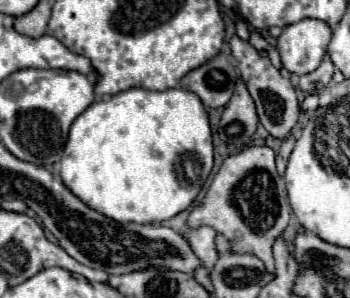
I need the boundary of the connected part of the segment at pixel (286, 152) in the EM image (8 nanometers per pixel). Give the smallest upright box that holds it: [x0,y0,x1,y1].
[277,135,295,175]

